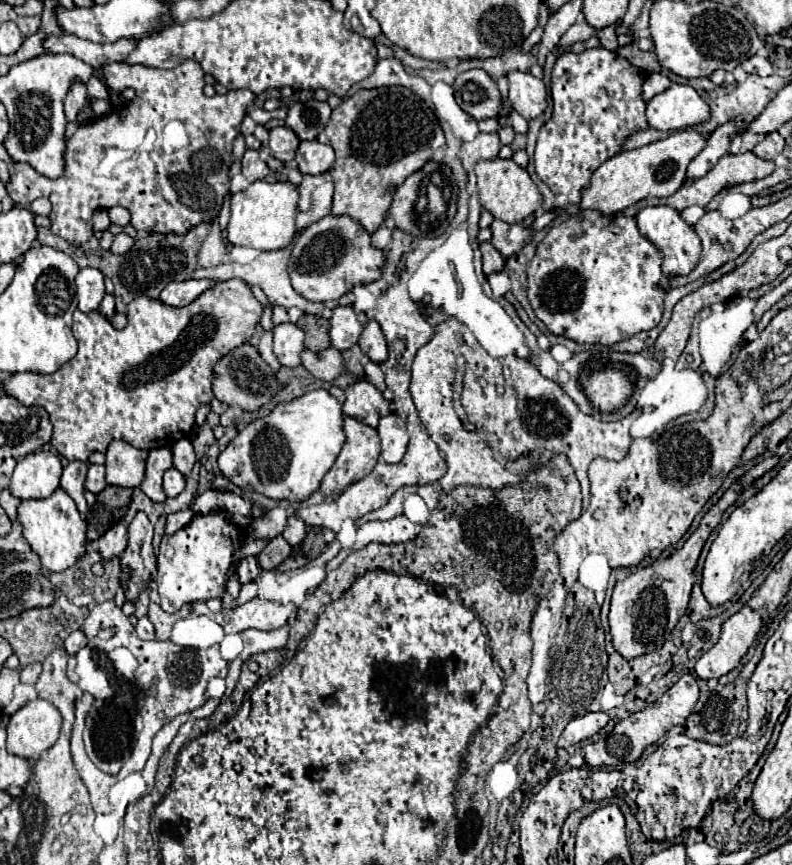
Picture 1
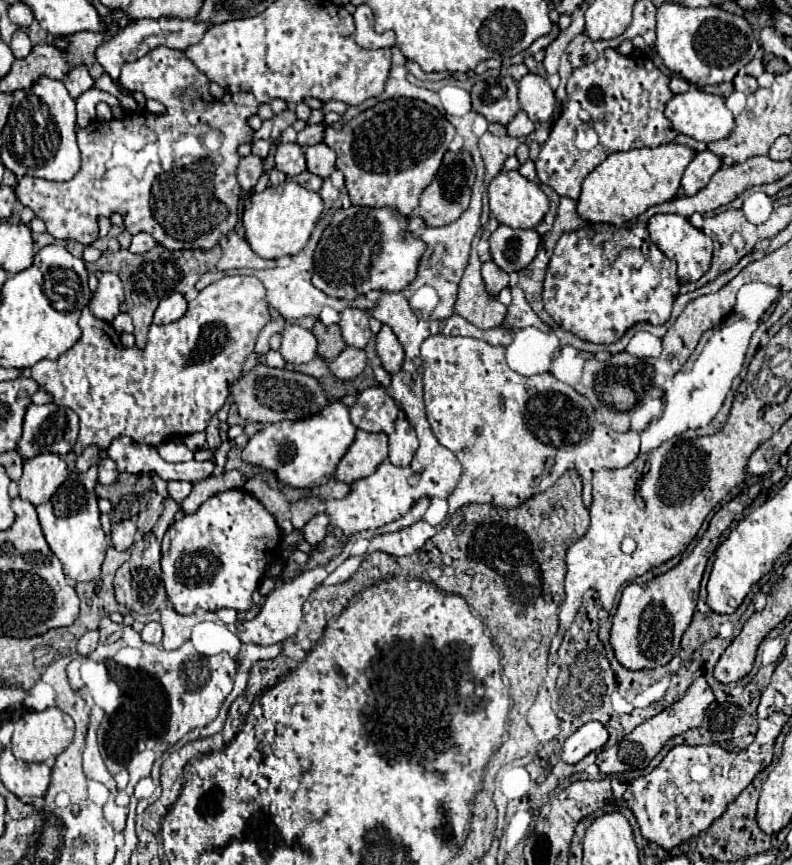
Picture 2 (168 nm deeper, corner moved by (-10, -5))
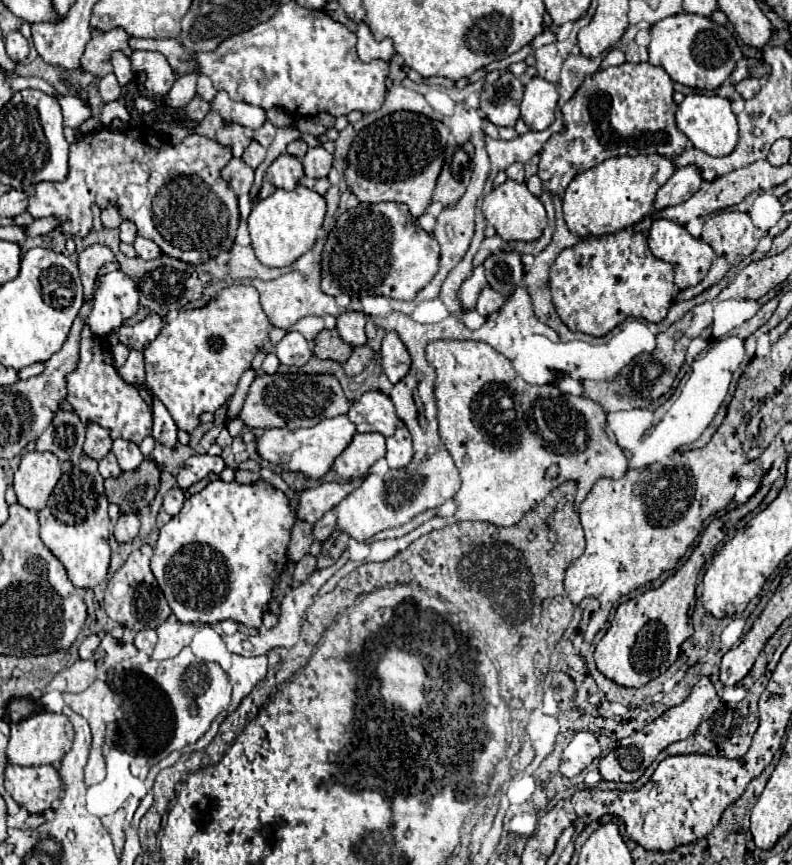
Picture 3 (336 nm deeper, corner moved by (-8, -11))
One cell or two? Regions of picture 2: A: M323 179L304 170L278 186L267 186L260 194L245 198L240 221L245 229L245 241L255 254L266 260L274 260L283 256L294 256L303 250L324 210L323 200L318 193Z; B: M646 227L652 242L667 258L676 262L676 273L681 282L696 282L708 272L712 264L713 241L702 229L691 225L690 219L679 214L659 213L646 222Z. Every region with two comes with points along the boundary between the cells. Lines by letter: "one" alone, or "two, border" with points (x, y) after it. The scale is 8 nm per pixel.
A: two, border (291, 180), (304, 186), (317, 192)
B: one

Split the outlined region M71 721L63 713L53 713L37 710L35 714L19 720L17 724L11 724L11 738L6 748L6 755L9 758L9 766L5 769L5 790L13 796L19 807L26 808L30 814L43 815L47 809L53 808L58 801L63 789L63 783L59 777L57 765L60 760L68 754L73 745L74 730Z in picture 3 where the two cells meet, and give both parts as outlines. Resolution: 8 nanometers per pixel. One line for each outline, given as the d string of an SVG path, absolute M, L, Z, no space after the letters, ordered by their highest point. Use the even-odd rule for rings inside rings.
M37 710L35 714L11 724L11 738L6 748L6 755L11 764L23 767L42 765L57 766L60 760L68 754L73 745L74 730L71 721L63 713L53 713Z
M9 764L4 781L6 792L13 796L18 806L36 815L43 815L45 810L55 806L64 786L54 765L23 767Z

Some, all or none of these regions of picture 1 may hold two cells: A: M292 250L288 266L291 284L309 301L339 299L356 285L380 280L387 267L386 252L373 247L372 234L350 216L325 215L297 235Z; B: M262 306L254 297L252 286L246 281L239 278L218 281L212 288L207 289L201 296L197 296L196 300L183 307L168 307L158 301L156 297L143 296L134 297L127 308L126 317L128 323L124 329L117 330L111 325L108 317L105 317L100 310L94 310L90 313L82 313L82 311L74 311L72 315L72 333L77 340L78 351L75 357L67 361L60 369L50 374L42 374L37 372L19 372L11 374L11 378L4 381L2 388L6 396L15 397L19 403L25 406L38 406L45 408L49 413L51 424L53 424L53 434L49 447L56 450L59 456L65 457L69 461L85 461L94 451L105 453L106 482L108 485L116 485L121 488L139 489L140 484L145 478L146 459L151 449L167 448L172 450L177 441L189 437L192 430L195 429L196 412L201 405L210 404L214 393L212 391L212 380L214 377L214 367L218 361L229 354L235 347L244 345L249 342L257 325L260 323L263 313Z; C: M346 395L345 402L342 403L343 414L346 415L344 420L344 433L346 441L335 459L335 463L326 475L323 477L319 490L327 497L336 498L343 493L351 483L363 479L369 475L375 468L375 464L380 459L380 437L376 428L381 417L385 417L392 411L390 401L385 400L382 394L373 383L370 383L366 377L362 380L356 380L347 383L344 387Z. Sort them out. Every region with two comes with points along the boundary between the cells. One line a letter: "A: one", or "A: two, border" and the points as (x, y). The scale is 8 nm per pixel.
A: one
B: two, border (148, 451), (132, 446), (124, 440), (114, 439), (107, 446), (105, 452)
C: two, border (346, 416), (354, 417), (375, 428)

